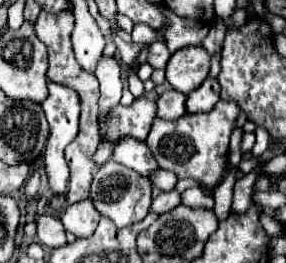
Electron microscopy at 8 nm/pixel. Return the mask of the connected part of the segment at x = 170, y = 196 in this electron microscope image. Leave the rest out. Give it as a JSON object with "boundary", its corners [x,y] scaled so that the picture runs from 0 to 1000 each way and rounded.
{"boundary":[[[563,726],[563,734],[542,741],[535,779],[528,779],[528,802],[549,810],[549,817],[563,817],[563,810],[584,810],[584,802],[612,795],[626,772],[633,772],[633,749],[626,749],[619,726],[591,726],[591,734]]]}

